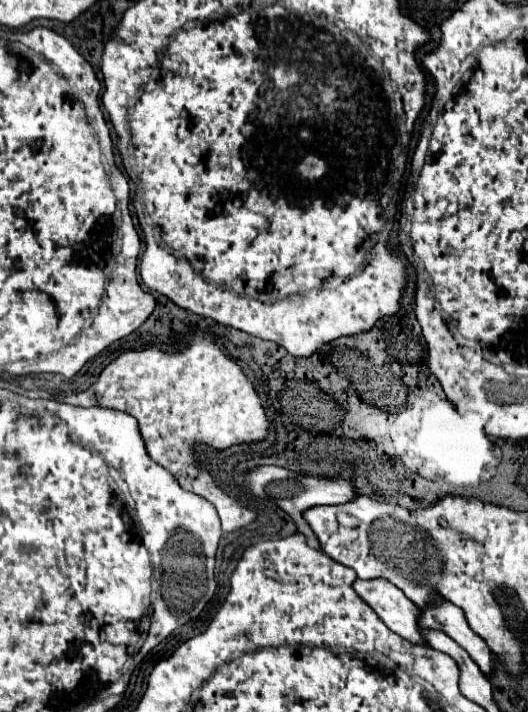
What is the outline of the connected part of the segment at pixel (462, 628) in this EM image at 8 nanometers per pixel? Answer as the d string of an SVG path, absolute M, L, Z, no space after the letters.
M436 599L436 605L432 603L432 607L420 609L420 627L444 631L460 647L464 647L468 651L468 655L478 663L478 667L482 669L484 675L490 675L494 671L494 663L492 663L492 655L488 651L488 645L484 643L484 639L480 639L480 635L476 635L468 627L468 621L466 621L464 613L460 611L460 607L456 607L452 603L440 603L440 599Z

